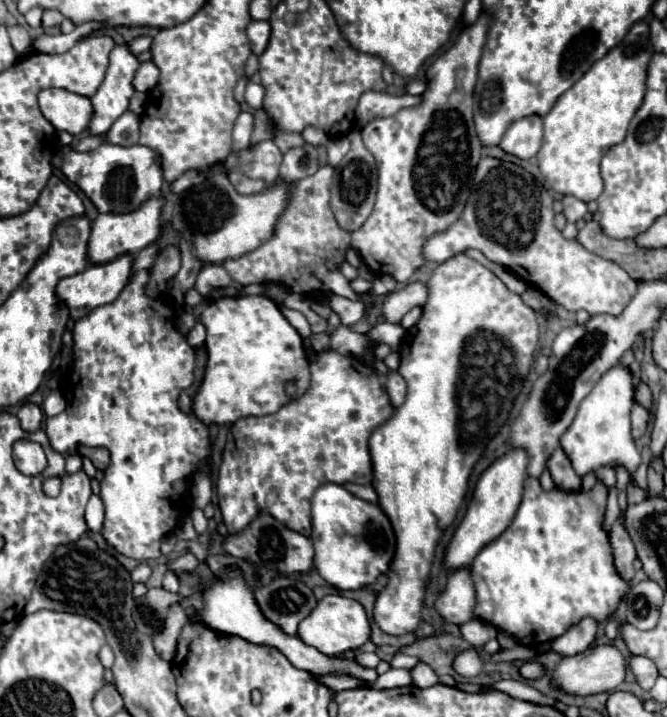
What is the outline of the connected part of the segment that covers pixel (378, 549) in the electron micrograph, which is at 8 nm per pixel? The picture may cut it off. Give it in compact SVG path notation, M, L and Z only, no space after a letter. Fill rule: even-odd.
M325 483L315 491L311 509L311 543L315 549L313 567L329 585L341 591L361 589L375 583L379 575L389 571L395 557L395 533L389 517L377 503L355 497L343 485Z

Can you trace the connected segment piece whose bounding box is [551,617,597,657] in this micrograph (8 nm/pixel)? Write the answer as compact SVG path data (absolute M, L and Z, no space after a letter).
M585 617L579 625L573 625L567 633L553 639L551 651L559 653L563 657L577 655L577 653L581 653L593 645L595 633L597 633L597 623L591 617Z

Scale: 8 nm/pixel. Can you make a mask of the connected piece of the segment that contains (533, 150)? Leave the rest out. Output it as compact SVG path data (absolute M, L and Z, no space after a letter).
M529 115L511 123L499 143L499 147L519 159L531 159L537 155L543 143L543 119Z

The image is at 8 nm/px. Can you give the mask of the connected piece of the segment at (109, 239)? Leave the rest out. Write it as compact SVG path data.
M163 195L151 197L141 207L137 207L131 213L115 215L115 213L101 213L91 227L91 237L89 237L89 261L91 263L109 263L117 259L123 253L139 253L147 245L151 245L161 227L161 211L163 211Z

